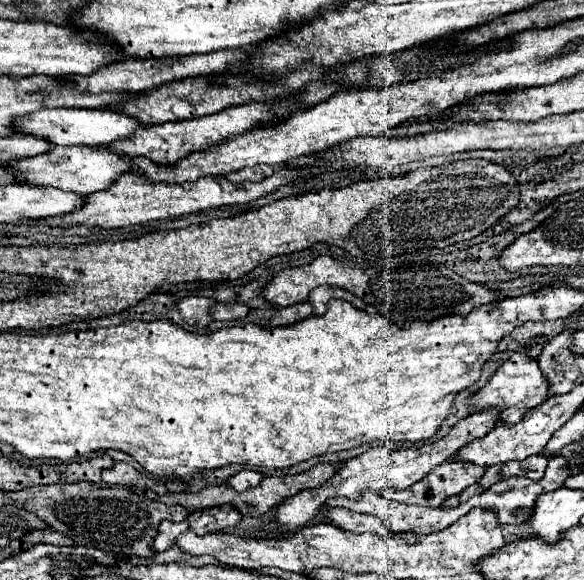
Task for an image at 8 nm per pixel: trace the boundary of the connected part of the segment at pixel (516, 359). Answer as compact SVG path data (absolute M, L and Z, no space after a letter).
M512 354L488 380L488 384L470 398L470 404L476 410L498 406L502 408L502 424L518 424L528 410L540 406L546 398L548 398L548 384L546 376L542 376L536 358L530 358L526 354Z

